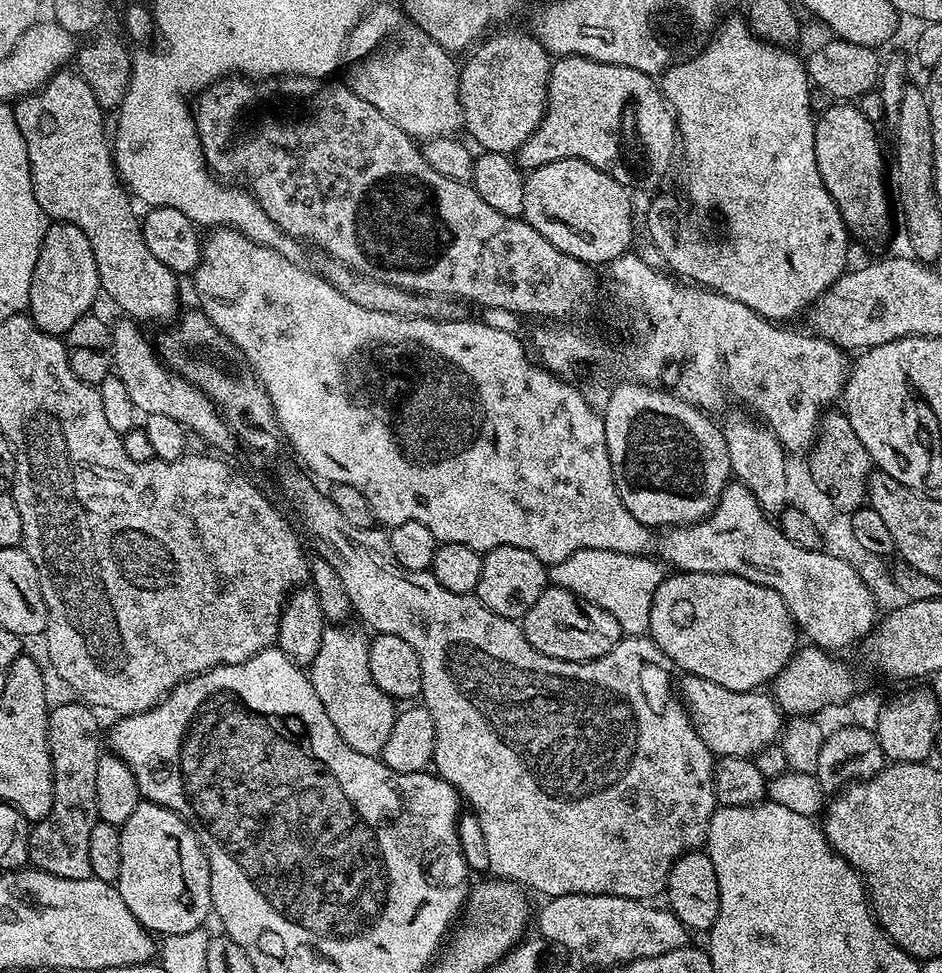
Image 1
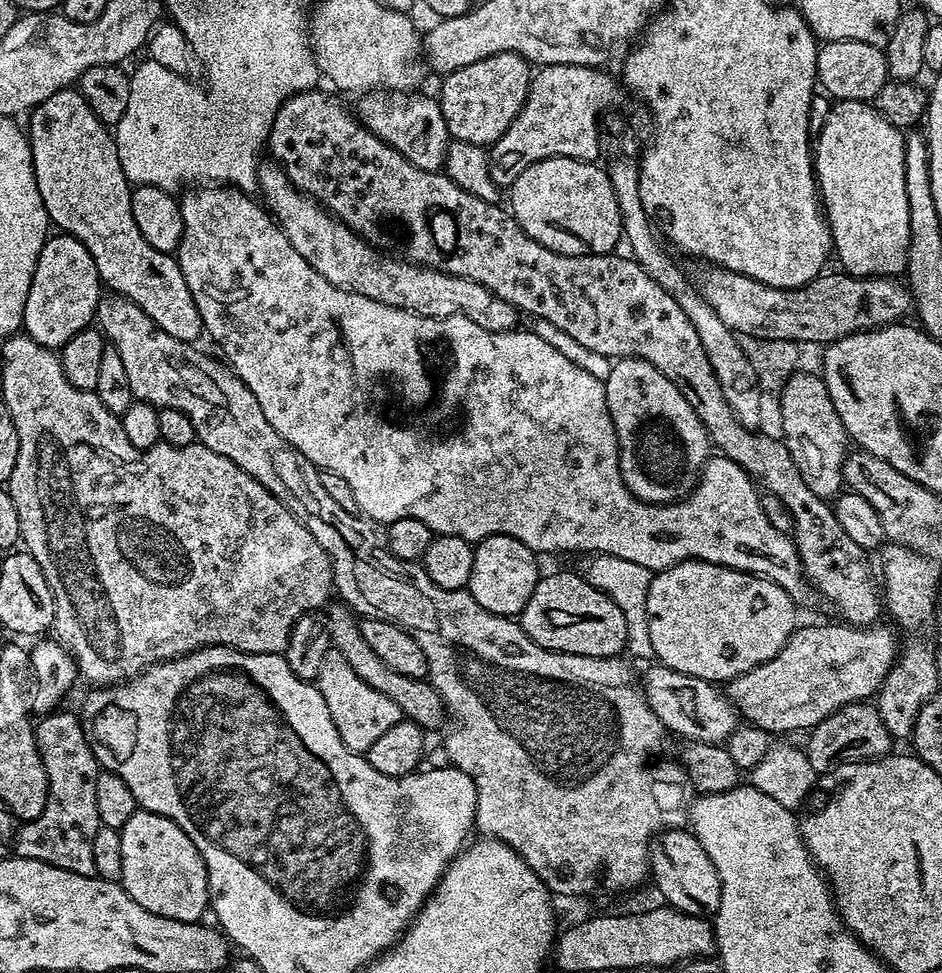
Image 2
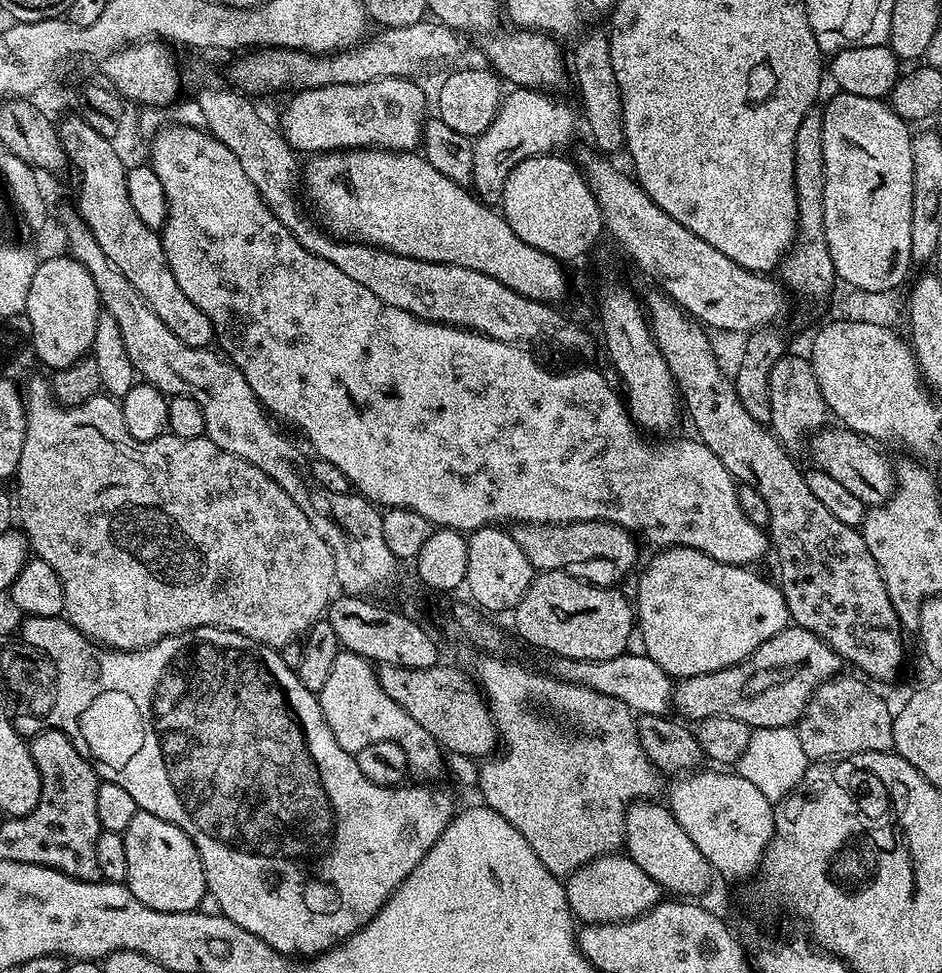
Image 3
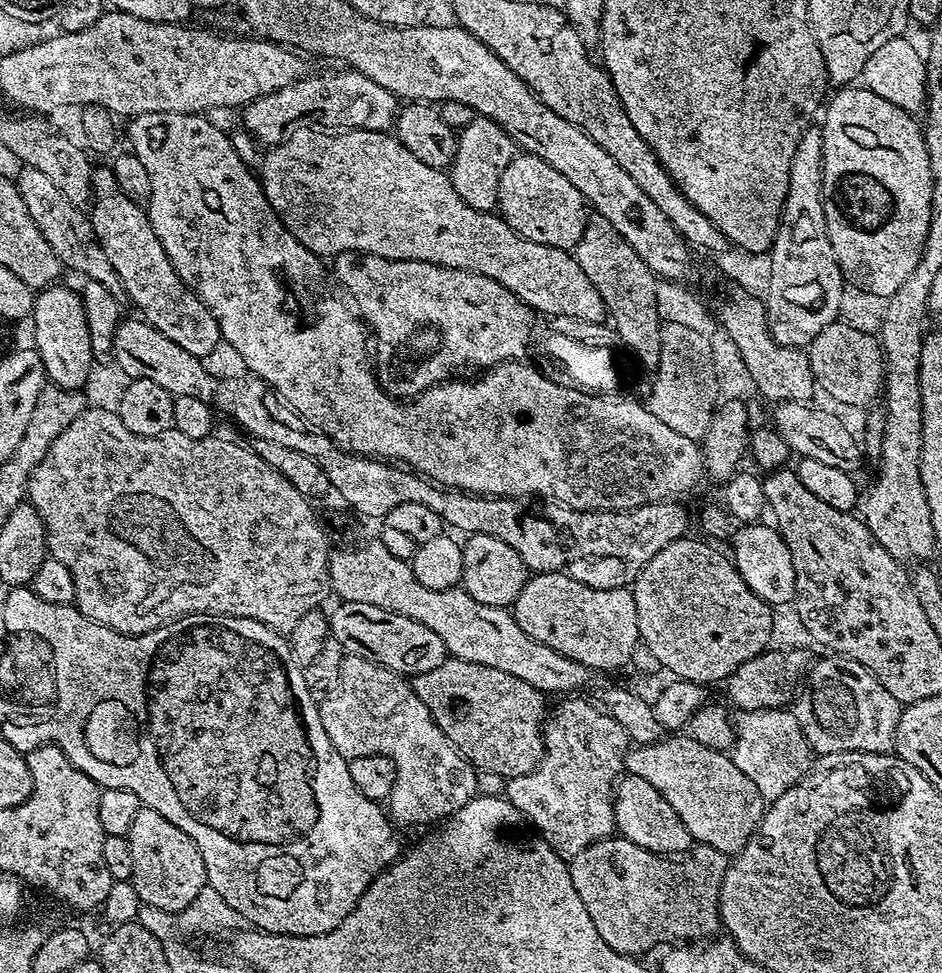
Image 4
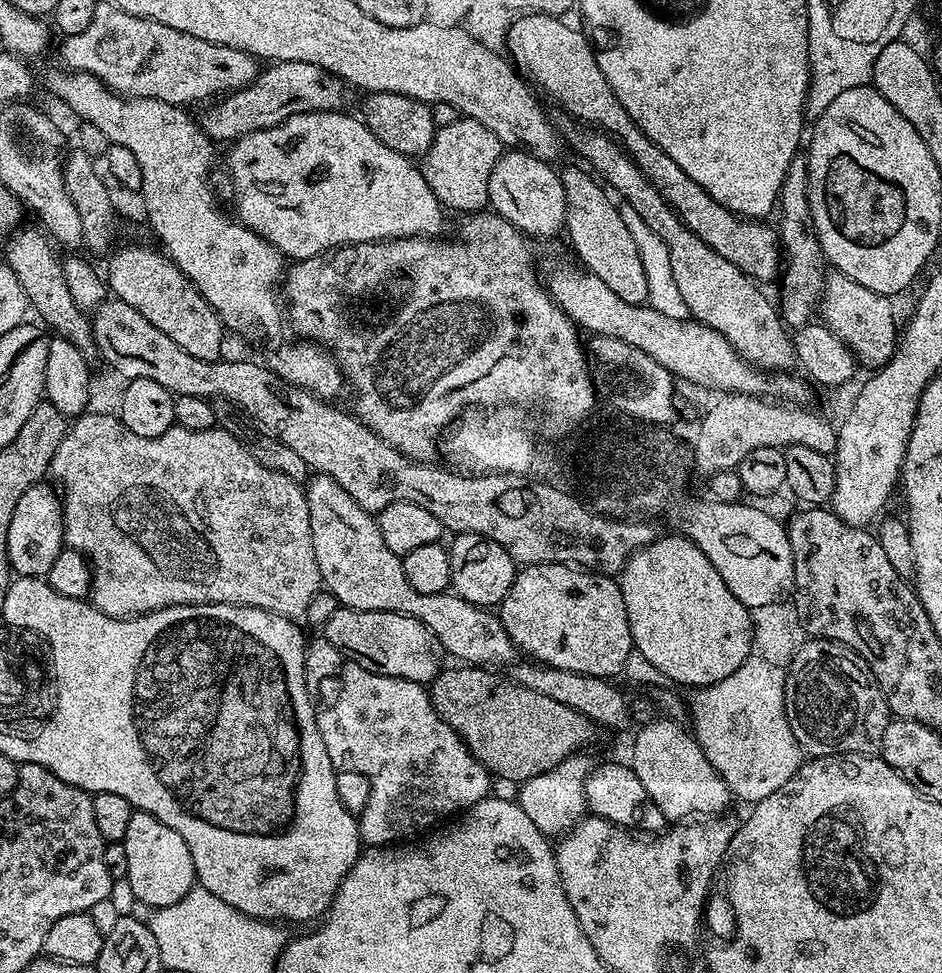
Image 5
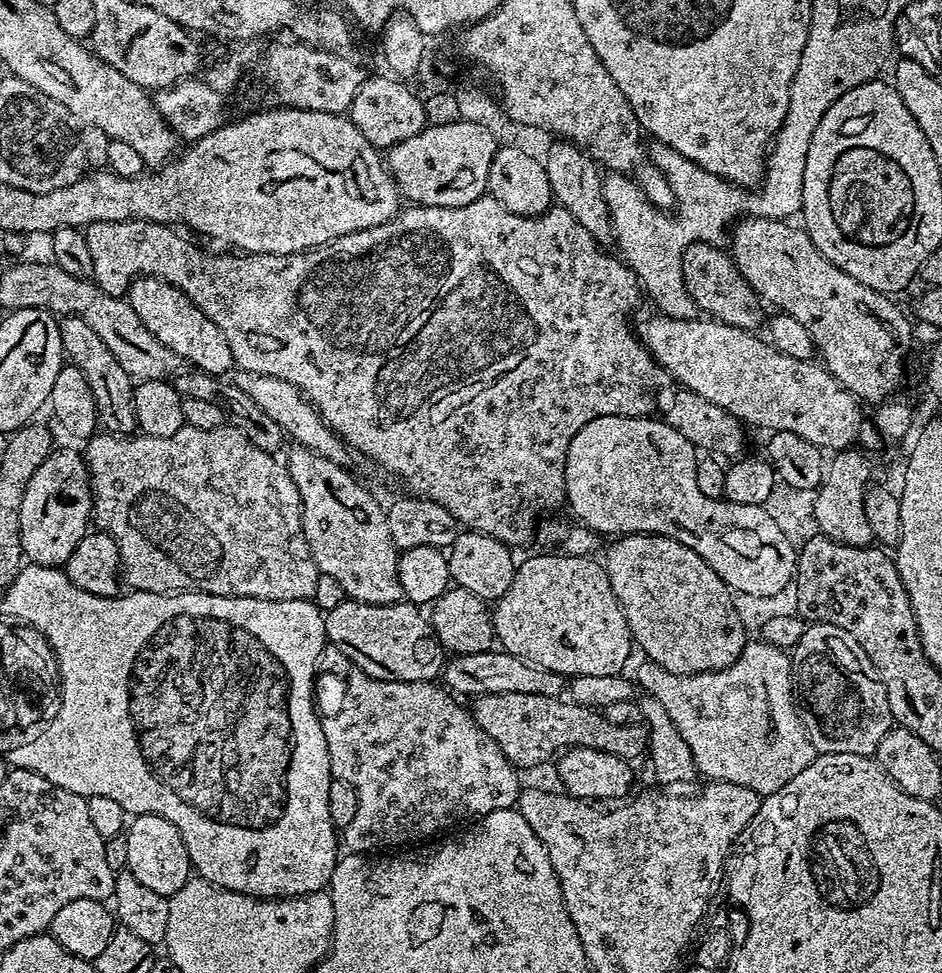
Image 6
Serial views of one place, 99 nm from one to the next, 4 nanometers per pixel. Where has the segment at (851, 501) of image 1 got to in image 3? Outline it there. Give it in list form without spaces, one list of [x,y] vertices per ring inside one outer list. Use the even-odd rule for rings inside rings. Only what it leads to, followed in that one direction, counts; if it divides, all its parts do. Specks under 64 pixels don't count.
[[[785,355],[770,370],[770,414],[771,431],[785,446],[793,446],[800,439],[811,437],[829,423],[828,403],[822,398],[818,378],[812,369],[811,359]]]

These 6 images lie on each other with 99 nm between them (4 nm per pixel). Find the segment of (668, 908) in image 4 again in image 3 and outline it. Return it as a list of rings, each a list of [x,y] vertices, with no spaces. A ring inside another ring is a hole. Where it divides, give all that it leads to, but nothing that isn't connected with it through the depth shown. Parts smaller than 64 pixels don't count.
[[[626,854],[600,856],[571,873],[567,879],[568,905],[572,907],[573,917],[584,924],[618,924],[621,920],[633,920],[634,917],[651,911],[662,900],[662,889],[658,882],[654,882],[654,878],[650,878],[650,874],[646,874],[646,870],[642,870],[642,866],[635,864]]]

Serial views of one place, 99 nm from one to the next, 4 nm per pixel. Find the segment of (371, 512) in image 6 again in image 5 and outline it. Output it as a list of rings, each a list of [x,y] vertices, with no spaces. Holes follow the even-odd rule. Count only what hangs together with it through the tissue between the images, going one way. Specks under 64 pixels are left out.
[[[319,474],[313,475],[307,481],[306,495],[310,510],[310,534],[314,538],[314,558],[318,558],[318,570],[323,587],[332,591],[337,605],[367,612],[406,614],[425,624],[436,635],[438,642],[444,647],[449,657],[457,656],[460,659],[457,661],[468,666],[500,666],[496,664],[508,666],[513,663],[512,655],[517,655],[518,649],[506,634],[499,615],[466,602],[455,594],[447,598],[443,595],[418,594],[418,590],[414,590],[414,586],[406,582],[403,559],[396,556],[394,550],[386,546],[386,542],[382,542],[382,530],[377,517],[373,513],[362,510],[362,506],[358,506],[358,502],[354,502],[354,498],[350,498],[350,494],[346,494],[346,490],[342,490],[342,486],[334,482],[334,478]]]

